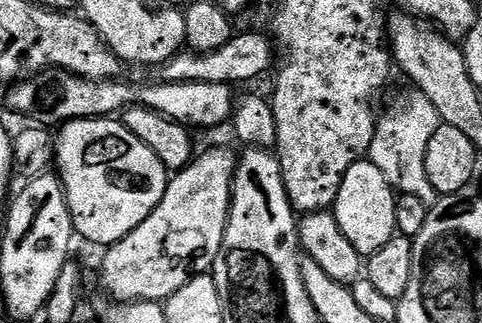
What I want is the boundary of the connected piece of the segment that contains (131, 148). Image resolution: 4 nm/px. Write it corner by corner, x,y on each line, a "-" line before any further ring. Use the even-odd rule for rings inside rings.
118,118
73,119
62,124
60,131
54,140
54,166
63,183
75,234
106,249
133,233
157,209
165,197
168,169

